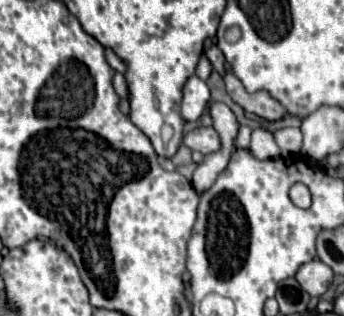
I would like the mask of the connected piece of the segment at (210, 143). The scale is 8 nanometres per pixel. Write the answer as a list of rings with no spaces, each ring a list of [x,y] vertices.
[[[198,127],[182,137],[182,145],[200,151],[202,155],[208,155],[216,149],[220,149],[220,137],[212,127]]]

